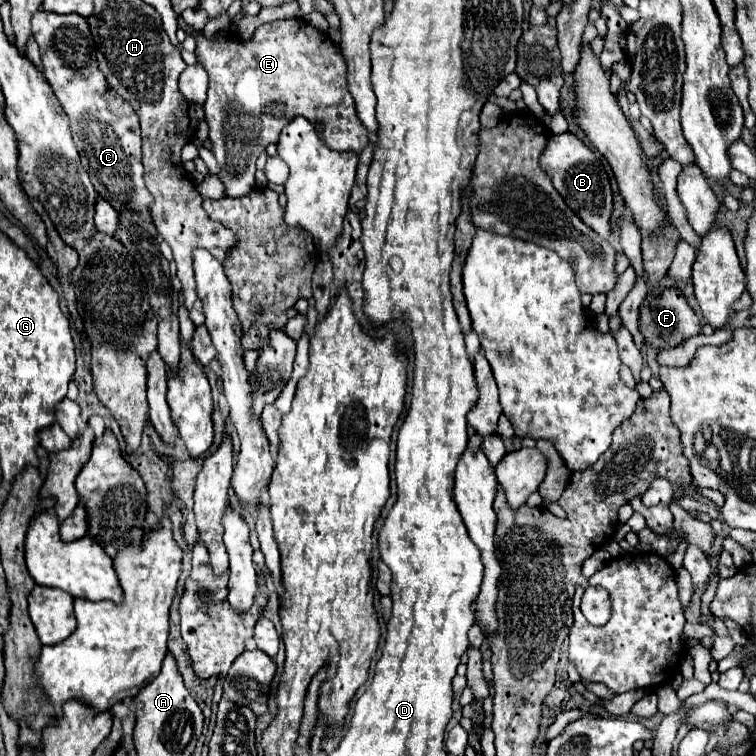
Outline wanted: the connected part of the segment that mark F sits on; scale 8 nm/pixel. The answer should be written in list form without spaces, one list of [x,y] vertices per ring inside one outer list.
[[[666,288],[666,290],[650,290],[640,304],[640,314],[638,314],[638,328],[640,334],[644,336],[646,344],[652,344],[658,350],[664,348],[676,348],[684,340],[702,334],[700,318],[694,314],[694,310],[688,306],[686,296],[680,292],[680,288]]]

